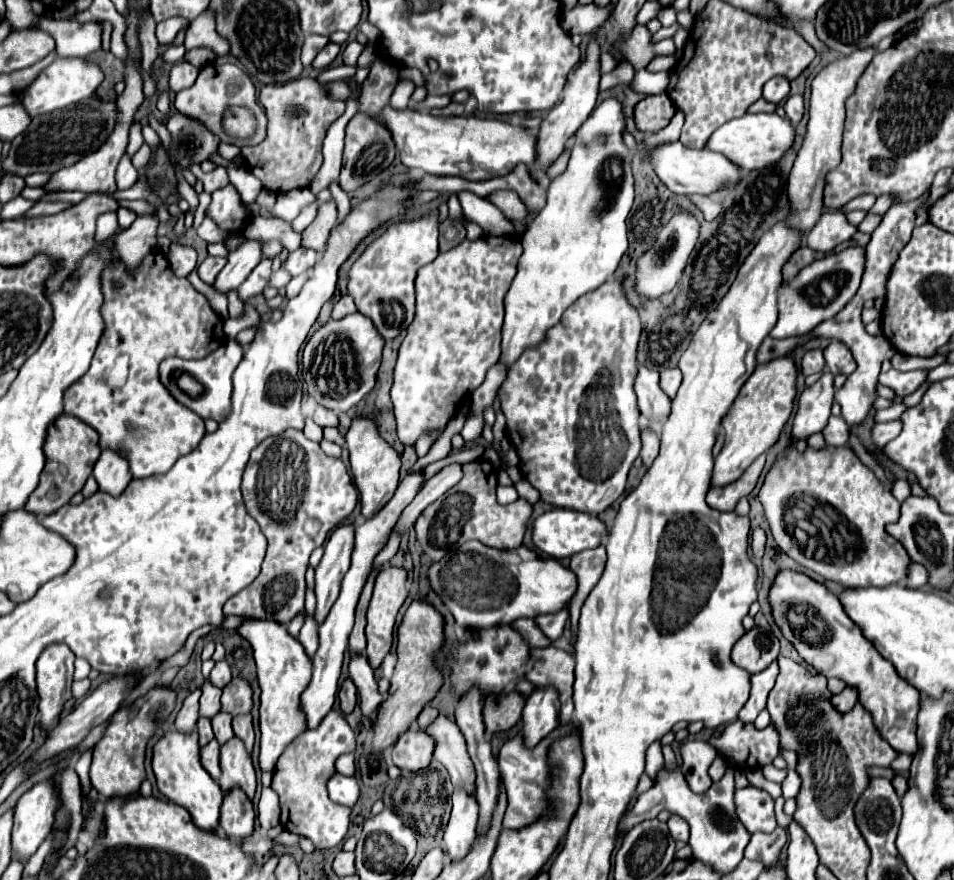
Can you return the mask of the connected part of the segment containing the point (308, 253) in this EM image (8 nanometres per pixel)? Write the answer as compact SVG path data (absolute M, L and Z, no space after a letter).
M301 246L299 250L295 250L295 252L289 254L289 258L287 258L287 262L283 264L283 268L285 268L287 272L291 272L291 276L299 276L299 274L307 272L309 268L313 268L315 262L317 262L315 250Z

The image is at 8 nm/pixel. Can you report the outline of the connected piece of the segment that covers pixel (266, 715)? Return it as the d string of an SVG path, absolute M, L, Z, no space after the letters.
M247 618L237 626L237 634L243 636L251 648L253 648L253 658L257 664L257 680L261 688L261 706L259 706L259 730L261 730L261 756L259 764L263 772L271 772L275 768L275 762L283 754L285 746L295 740L299 734L305 732L305 716L299 708L299 696L307 688L309 678L311 678L311 658L305 654L305 648L301 646L299 640L295 640L289 632L287 626L273 622L273 620L261 620L261 618Z

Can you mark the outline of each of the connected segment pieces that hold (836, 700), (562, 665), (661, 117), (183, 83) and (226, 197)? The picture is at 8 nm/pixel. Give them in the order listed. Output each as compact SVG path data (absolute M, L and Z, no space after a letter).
M847 686L841 694L835 694L833 696L833 704L837 706L839 712L849 712L857 702L857 688L853 686Z
M549 646L531 650L531 658L535 660L535 668L527 674L527 680L535 686L553 686L559 692L561 726L569 724L573 716L573 654Z
M667 94L647 96L635 106L635 124L643 132L659 132L669 124L673 114L675 106Z
M179 62L171 68L171 78L169 78L169 88L177 94L189 86L193 86L193 82L197 80L199 68L195 68L189 62Z
M227 184L225 188L213 192L213 200L209 204L209 216L225 232L241 232L247 228L249 222L247 206L243 204L233 184Z

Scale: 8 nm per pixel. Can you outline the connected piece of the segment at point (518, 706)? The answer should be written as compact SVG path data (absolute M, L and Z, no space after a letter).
M517 690L505 694L497 706L491 706L491 702L487 702L483 708L483 720L487 732L495 734L513 728L521 720L523 706L525 706L525 696L519 694Z

